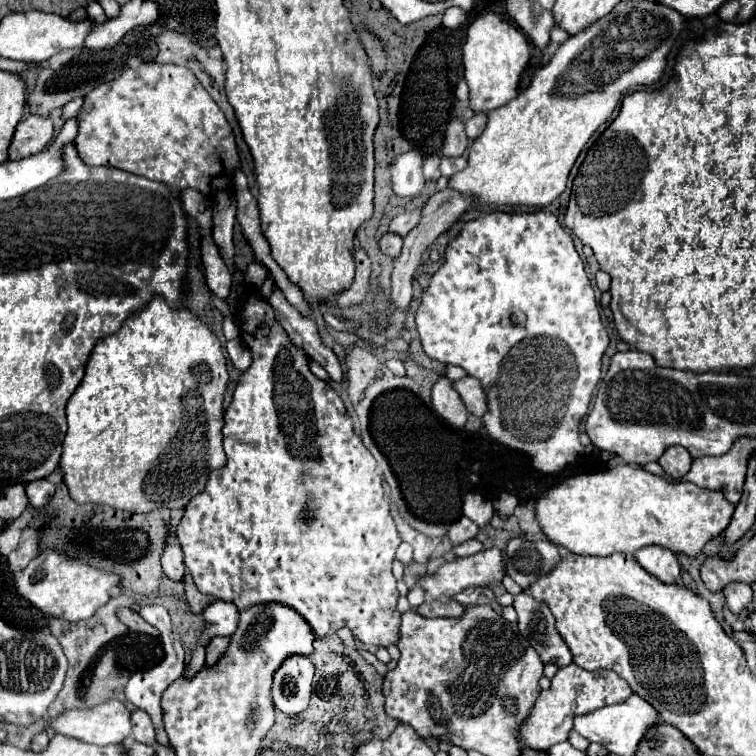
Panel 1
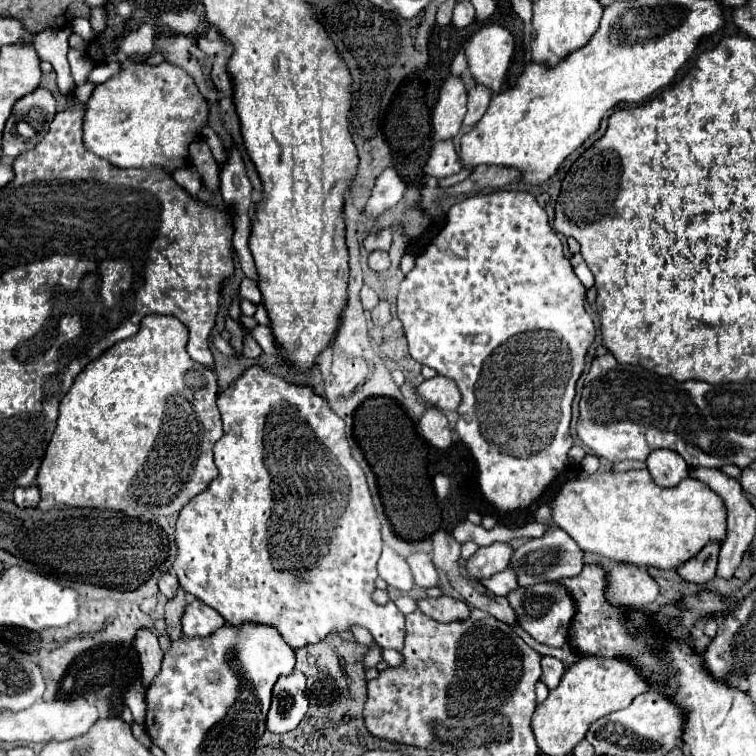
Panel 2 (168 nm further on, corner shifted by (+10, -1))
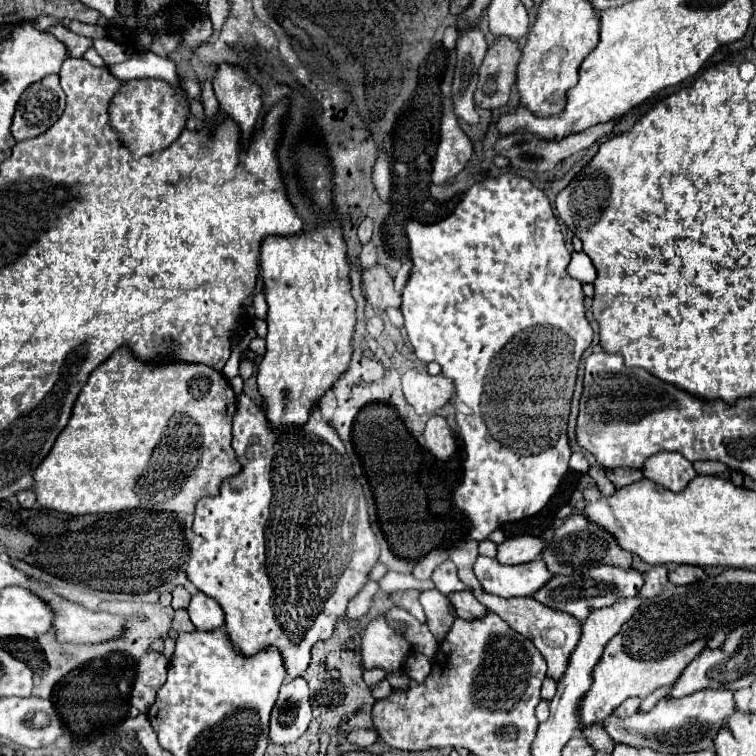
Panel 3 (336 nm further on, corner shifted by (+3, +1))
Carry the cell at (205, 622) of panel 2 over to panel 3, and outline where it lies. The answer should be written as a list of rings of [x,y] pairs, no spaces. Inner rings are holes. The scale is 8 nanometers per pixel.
[[[195,593],[191,597],[191,603],[187,607],[189,617],[193,621],[193,625],[199,631],[213,631],[223,627],[225,619],[223,619],[223,609],[219,607],[219,603],[215,599],[211,599],[205,593]]]

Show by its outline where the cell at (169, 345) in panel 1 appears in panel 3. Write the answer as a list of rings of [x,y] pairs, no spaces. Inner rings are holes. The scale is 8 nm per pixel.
[[[121,347],[89,375],[67,427],[35,469],[33,491],[37,493],[37,505],[69,515],[117,513],[131,507],[193,513],[201,497],[215,497],[221,481],[241,469],[231,447],[235,411],[237,397],[223,373],[207,365],[189,363],[147,365],[137,361],[129,347]]]

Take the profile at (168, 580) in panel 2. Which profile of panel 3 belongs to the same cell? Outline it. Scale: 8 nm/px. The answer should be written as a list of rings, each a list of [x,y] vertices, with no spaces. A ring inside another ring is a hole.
[[[175,587],[173,589],[173,601],[171,601],[173,609],[187,609],[189,601],[191,601],[191,595],[185,587]]]

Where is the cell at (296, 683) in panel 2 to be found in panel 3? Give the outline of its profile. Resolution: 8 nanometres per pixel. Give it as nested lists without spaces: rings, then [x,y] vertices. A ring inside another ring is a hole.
[[[303,677],[287,679],[271,711],[269,741],[277,745],[295,743],[307,731],[309,721],[311,721],[311,703],[307,681]]]

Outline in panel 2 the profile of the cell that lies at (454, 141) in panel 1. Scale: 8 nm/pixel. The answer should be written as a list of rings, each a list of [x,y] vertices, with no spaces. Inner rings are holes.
[[[450,77],[440,89],[440,99],[432,113],[434,141],[454,139],[466,113],[466,89],[460,77]]]

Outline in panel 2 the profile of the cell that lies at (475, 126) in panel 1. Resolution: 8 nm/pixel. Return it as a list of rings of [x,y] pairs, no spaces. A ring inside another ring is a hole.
[[[476,85],[476,87],[470,89],[470,93],[468,93],[468,111],[466,111],[466,117],[464,117],[466,127],[472,127],[472,125],[478,123],[478,119],[482,119],[490,99],[492,99],[492,93],[486,87]]]

